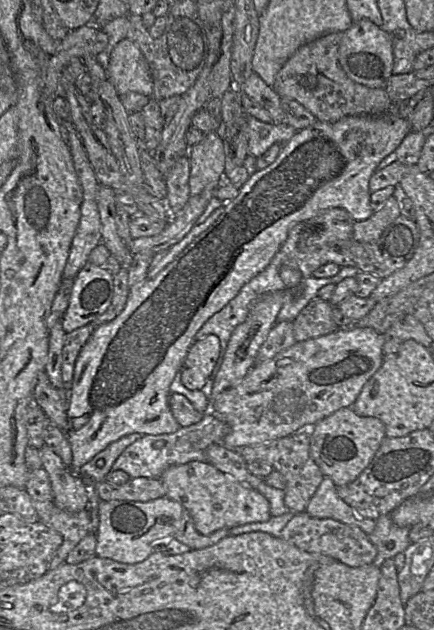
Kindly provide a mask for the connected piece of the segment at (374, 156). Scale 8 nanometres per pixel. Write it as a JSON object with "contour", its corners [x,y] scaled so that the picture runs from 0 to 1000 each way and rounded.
{"contour":[[[899,176],[876,184],[802,184],[774,194],[737,194],[689,206],[666,224],[650,230],[647,241],[629,259],[604,270],[581,275],[569,289],[551,298],[551,308],[541,316],[516,319],[516,335],[505,346],[470,368],[447,378],[376,429],[348,441],[339,441],[300,457],[286,490],[258,508],[221,519],[198,546],[187,554],[171,583],[168,603],[157,613],[157,649],[152,689],[166,713],[166,732],[157,740],[164,746],[184,743],[205,733],[221,721],[240,714],[251,705],[274,695],[302,689],[366,690],[406,686],[415,675],[401,663],[389,646],[392,611],[406,594],[415,590],[433,556],[452,540],[452,530],[468,514],[498,495],[507,494],[535,476],[578,441],[604,430],[627,413],[631,405],[659,383],[668,362],[687,352],[726,344],[760,330],[795,332],[818,351],[846,349],[864,335],[864,327],[853,317],[855,302],[850,287],[855,279],[873,270],[873,259],[903,243],[924,229],[931,219],[947,210],[938,190],[906,183]]]}

